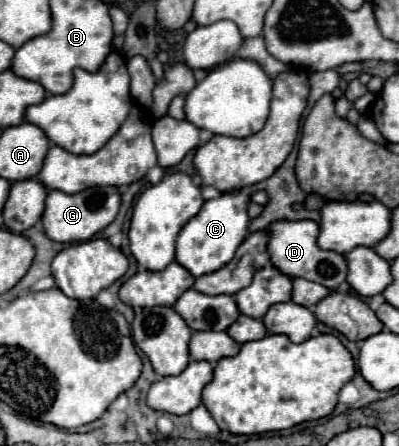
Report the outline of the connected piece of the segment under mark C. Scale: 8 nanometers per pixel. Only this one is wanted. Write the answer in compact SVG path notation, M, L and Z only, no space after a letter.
M224 193L218 199L210 199L202 205L198 215L194 215L178 233L176 239L176 261L186 267L194 277L214 273L230 257L234 257L236 247L244 241L246 229L248 229L248 213L246 213L246 203L250 199L244 197L242 193Z

